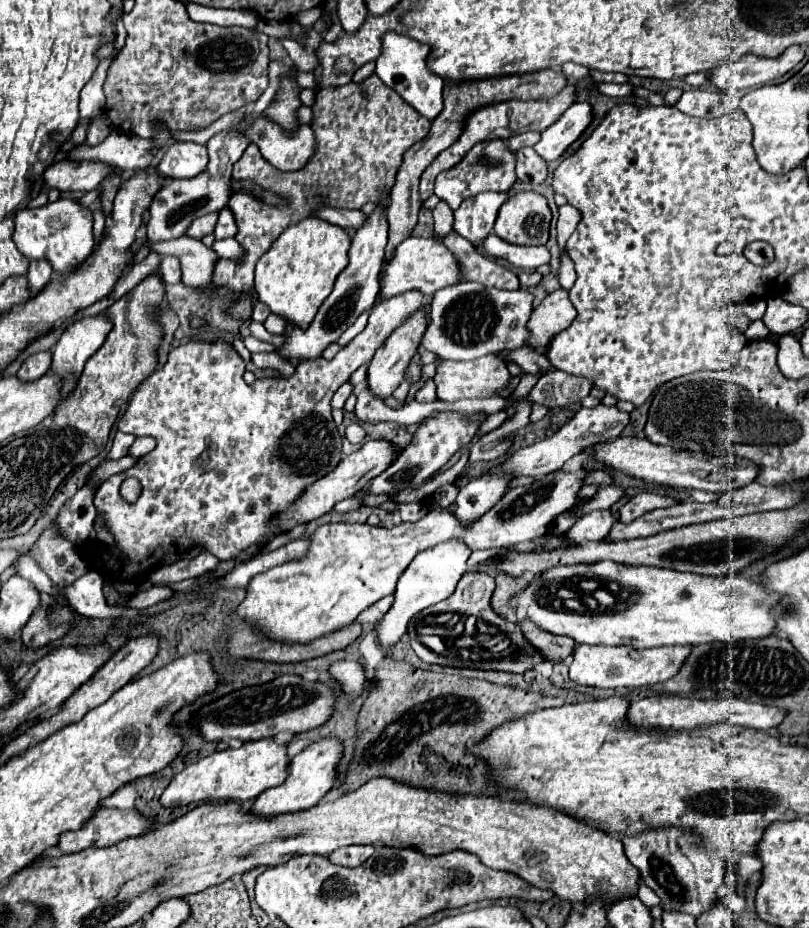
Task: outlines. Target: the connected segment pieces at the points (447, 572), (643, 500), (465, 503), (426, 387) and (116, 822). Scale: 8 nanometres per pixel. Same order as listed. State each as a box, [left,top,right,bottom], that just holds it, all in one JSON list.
[[376,541,470,647],[620,493,676,523],[456,477,506,525],[414,379,436,403],[58,809,152,853]]

